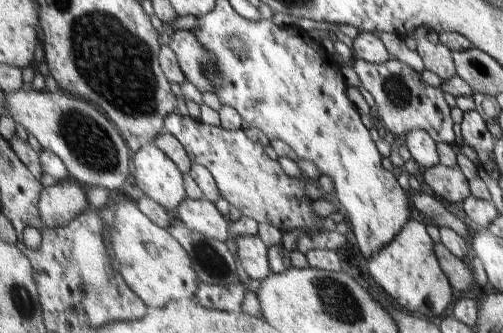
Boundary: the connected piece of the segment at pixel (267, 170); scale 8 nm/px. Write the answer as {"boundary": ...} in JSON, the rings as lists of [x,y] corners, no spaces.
{"boundary":[[[178,112],[172,113],[166,117],[165,132],[175,134],[178,140],[186,147],[190,158],[194,163],[200,163],[206,166],[214,175],[219,186],[222,197],[229,204],[238,208],[242,216],[250,217],[259,222],[259,224],[271,224],[280,230],[298,232],[303,230],[308,236],[312,233],[322,231],[322,217],[314,212],[314,199],[308,196],[306,190],[306,178],[304,174],[295,178],[288,176],[284,168],[280,166],[278,160],[272,160],[266,152],[264,146],[252,142],[244,130],[228,130],[226,127],[206,124],[203,120],[194,120],[191,117],[182,117]]]}

